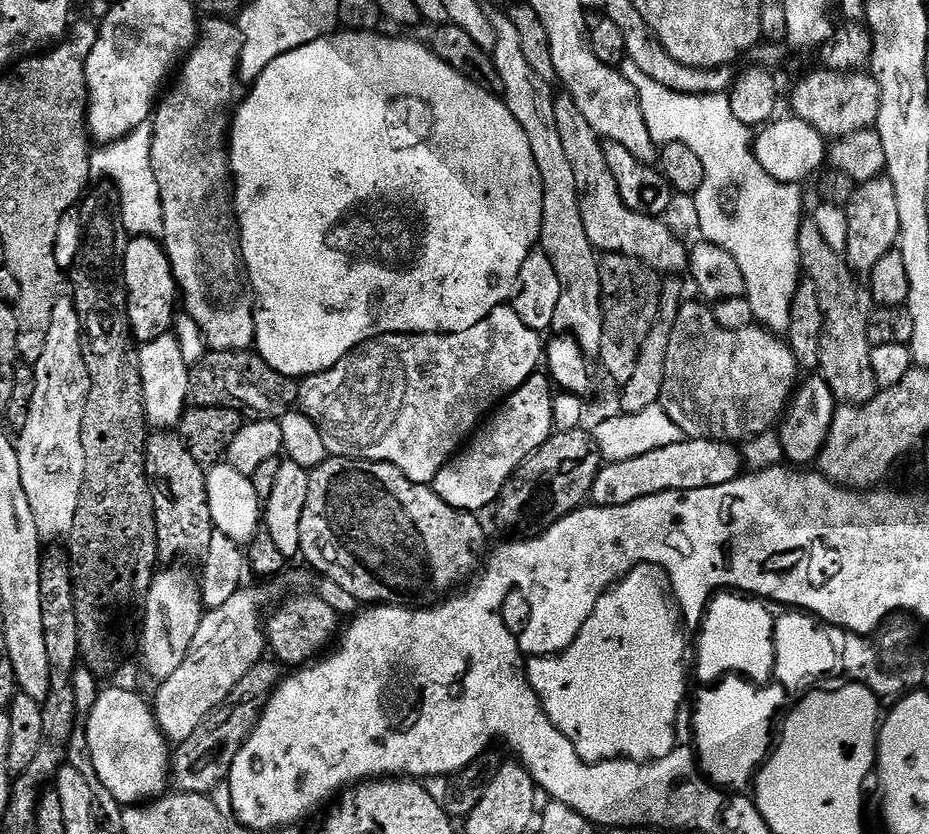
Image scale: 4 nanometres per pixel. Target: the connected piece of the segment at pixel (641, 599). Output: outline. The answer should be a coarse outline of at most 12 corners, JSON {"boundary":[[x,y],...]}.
{"boundary":[[637,563],[543,661],[604,754],[675,752],[684,596]]}

